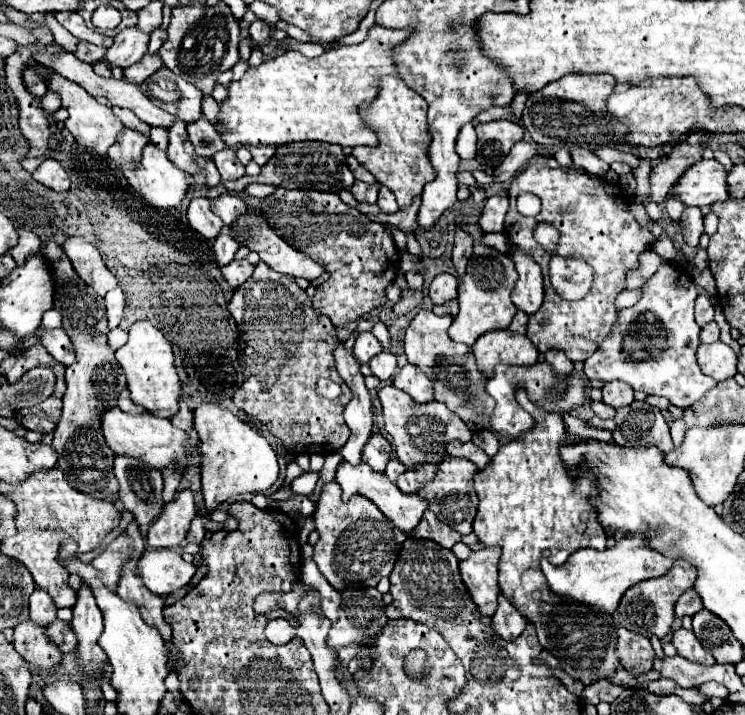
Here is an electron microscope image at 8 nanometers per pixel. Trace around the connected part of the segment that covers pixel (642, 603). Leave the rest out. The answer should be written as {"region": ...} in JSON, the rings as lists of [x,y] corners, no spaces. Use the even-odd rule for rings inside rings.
{"region":[[[675,559],[673,567],[671,567],[671,571],[667,571],[667,575],[661,575],[659,579],[649,579],[649,581],[637,583],[635,587],[629,587],[625,591],[625,595],[619,603],[619,609],[617,609],[617,621],[623,627],[627,627],[629,631],[641,633],[645,637],[657,635],[659,639],[663,639],[671,631],[671,623],[675,619],[673,607],[675,607],[679,595],[683,591],[691,589],[695,579],[697,579],[695,567],[683,559]]]}

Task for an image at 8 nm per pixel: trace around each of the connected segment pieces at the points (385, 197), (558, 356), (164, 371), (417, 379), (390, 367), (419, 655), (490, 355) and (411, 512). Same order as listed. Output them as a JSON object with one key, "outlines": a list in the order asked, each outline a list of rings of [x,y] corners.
{"outlines":[[[[387,187],[379,189],[379,201],[377,201],[377,205],[381,207],[383,213],[395,213],[399,209],[397,201],[395,201],[395,195]]],[[[547,351],[545,361],[551,365],[555,375],[567,375],[567,373],[573,371],[573,363],[561,351]]],[[[139,319],[129,327],[129,341],[115,351],[115,359],[127,377],[131,399],[143,405],[157,417],[173,417],[177,413],[177,401],[181,397],[181,381],[173,367],[173,351],[163,333],[147,319]]],[[[407,363],[399,369],[399,373],[393,377],[393,385],[405,393],[409,393],[417,403],[433,401],[433,383],[423,375],[417,367]]],[[[381,351],[379,355],[375,355],[375,359],[371,359],[371,373],[375,377],[379,377],[381,381],[389,379],[395,375],[395,367],[397,367],[397,359],[393,353],[389,351]]],[[[421,649],[409,651],[405,657],[405,671],[413,679],[425,679],[425,667],[427,667],[427,653]]],[[[509,329],[487,331],[475,341],[473,353],[477,359],[477,367],[485,377],[491,377],[495,365],[499,363],[531,367],[539,359],[539,351],[535,349],[535,345],[525,335],[513,333]]],[[[341,463],[337,467],[335,473],[335,481],[341,485],[343,491],[343,501],[347,501],[351,495],[359,493],[359,495],[367,495],[367,499],[371,499],[381,511],[383,515],[387,515],[387,519],[391,519],[403,533],[411,533],[417,525],[419,519],[423,517],[423,513],[427,511],[427,499],[423,499],[421,495],[407,495],[403,491],[399,491],[399,487],[395,483],[391,483],[385,475],[375,473],[367,463],[359,463],[355,467],[351,467],[351,463]]]]}

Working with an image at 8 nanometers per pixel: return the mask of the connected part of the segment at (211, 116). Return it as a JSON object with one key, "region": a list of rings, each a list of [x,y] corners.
{"region":[[[207,95],[207,97],[203,99],[203,115],[205,115],[211,123],[217,123],[217,113],[219,113],[217,101],[215,101],[211,95]]]}

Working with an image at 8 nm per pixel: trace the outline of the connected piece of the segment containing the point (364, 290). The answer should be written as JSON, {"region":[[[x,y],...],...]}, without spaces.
{"region":[[[279,187],[275,189],[273,195],[261,199],[259,211],[281,239],[285,239],[291,247],[307,253],[311,259],[321,263],[331,273],[329,281],[317,287],[317,293],[313,295],[313,307],[321,311],[323,315],[327,315],[335,327],[343,327],[351,321],[357,321],[363,315],[371,313],[373,309],[383,307],[387,303],[385,287],[393,283],[399,271],[399,255],[393,243],[393,237],[385,225],[373,223],[363,213],[359,213],[355,207],[345,205],[335,193],[305,191],[305,189]]]}

